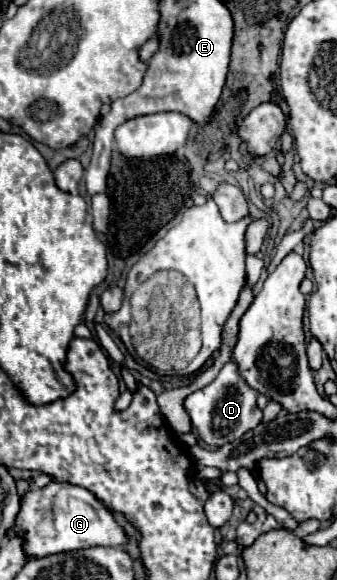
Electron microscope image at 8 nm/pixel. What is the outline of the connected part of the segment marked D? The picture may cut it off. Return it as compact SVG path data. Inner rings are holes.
M227 362L219 376L205 386L203 390L197 390L185 398L185 410L191 416L193 426L197 428L199 436L213 446L223 446L227 442L233 442L235 438L241 438L245 432L253 430L261 418L263 412L255 404L257 394L251 390L243 378L239 378L239 370L235 370L235 362Z

